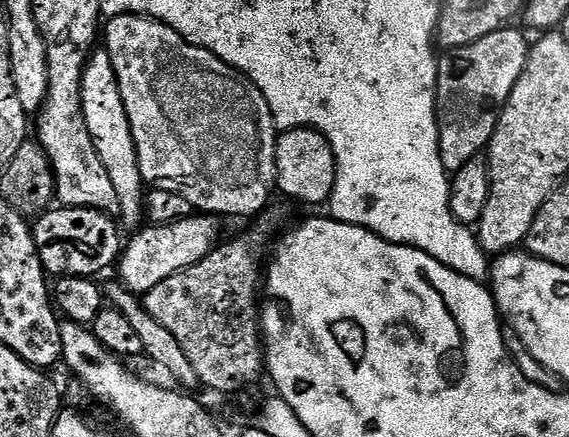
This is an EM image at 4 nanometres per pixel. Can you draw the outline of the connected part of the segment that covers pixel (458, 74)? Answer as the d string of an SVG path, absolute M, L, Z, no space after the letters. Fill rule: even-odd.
M505 27L489 34L486 38L472 42L461 49L443 56L438 63L438 150L447 171L465 169L469 161L475 160L478 152L485 150L498 124L498 115L516 79L522 77L531 42L515 27Z

